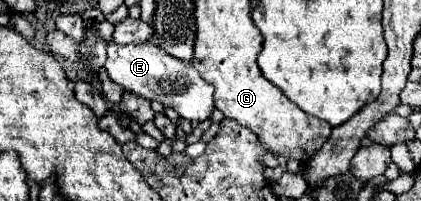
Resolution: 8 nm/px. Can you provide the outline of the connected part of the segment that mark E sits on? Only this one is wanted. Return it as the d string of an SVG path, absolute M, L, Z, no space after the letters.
M150 43L144 45L108 45L108 59L106 59L106 71L112 81L122 85L126 91L146 97L148 101L158 101L164 107L174 109L182 119L188 121L206 121L210 119L214 111L214 87L206 83L198 71L192 67L192 63L184 63L180 59L174 59L164 49L154 47Z

